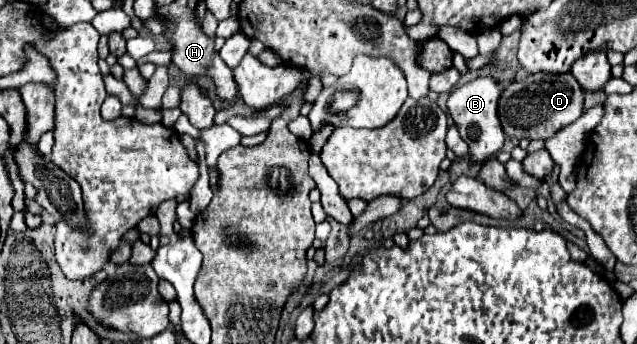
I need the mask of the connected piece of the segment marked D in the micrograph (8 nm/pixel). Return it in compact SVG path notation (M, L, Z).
M535 73L521 81L511 83L501 99L499 99L499 119L505 135L515 139L549 139L555 131L567 127L575 119L581 117L585 91L575 81L571 73L551 75L551 73Z

